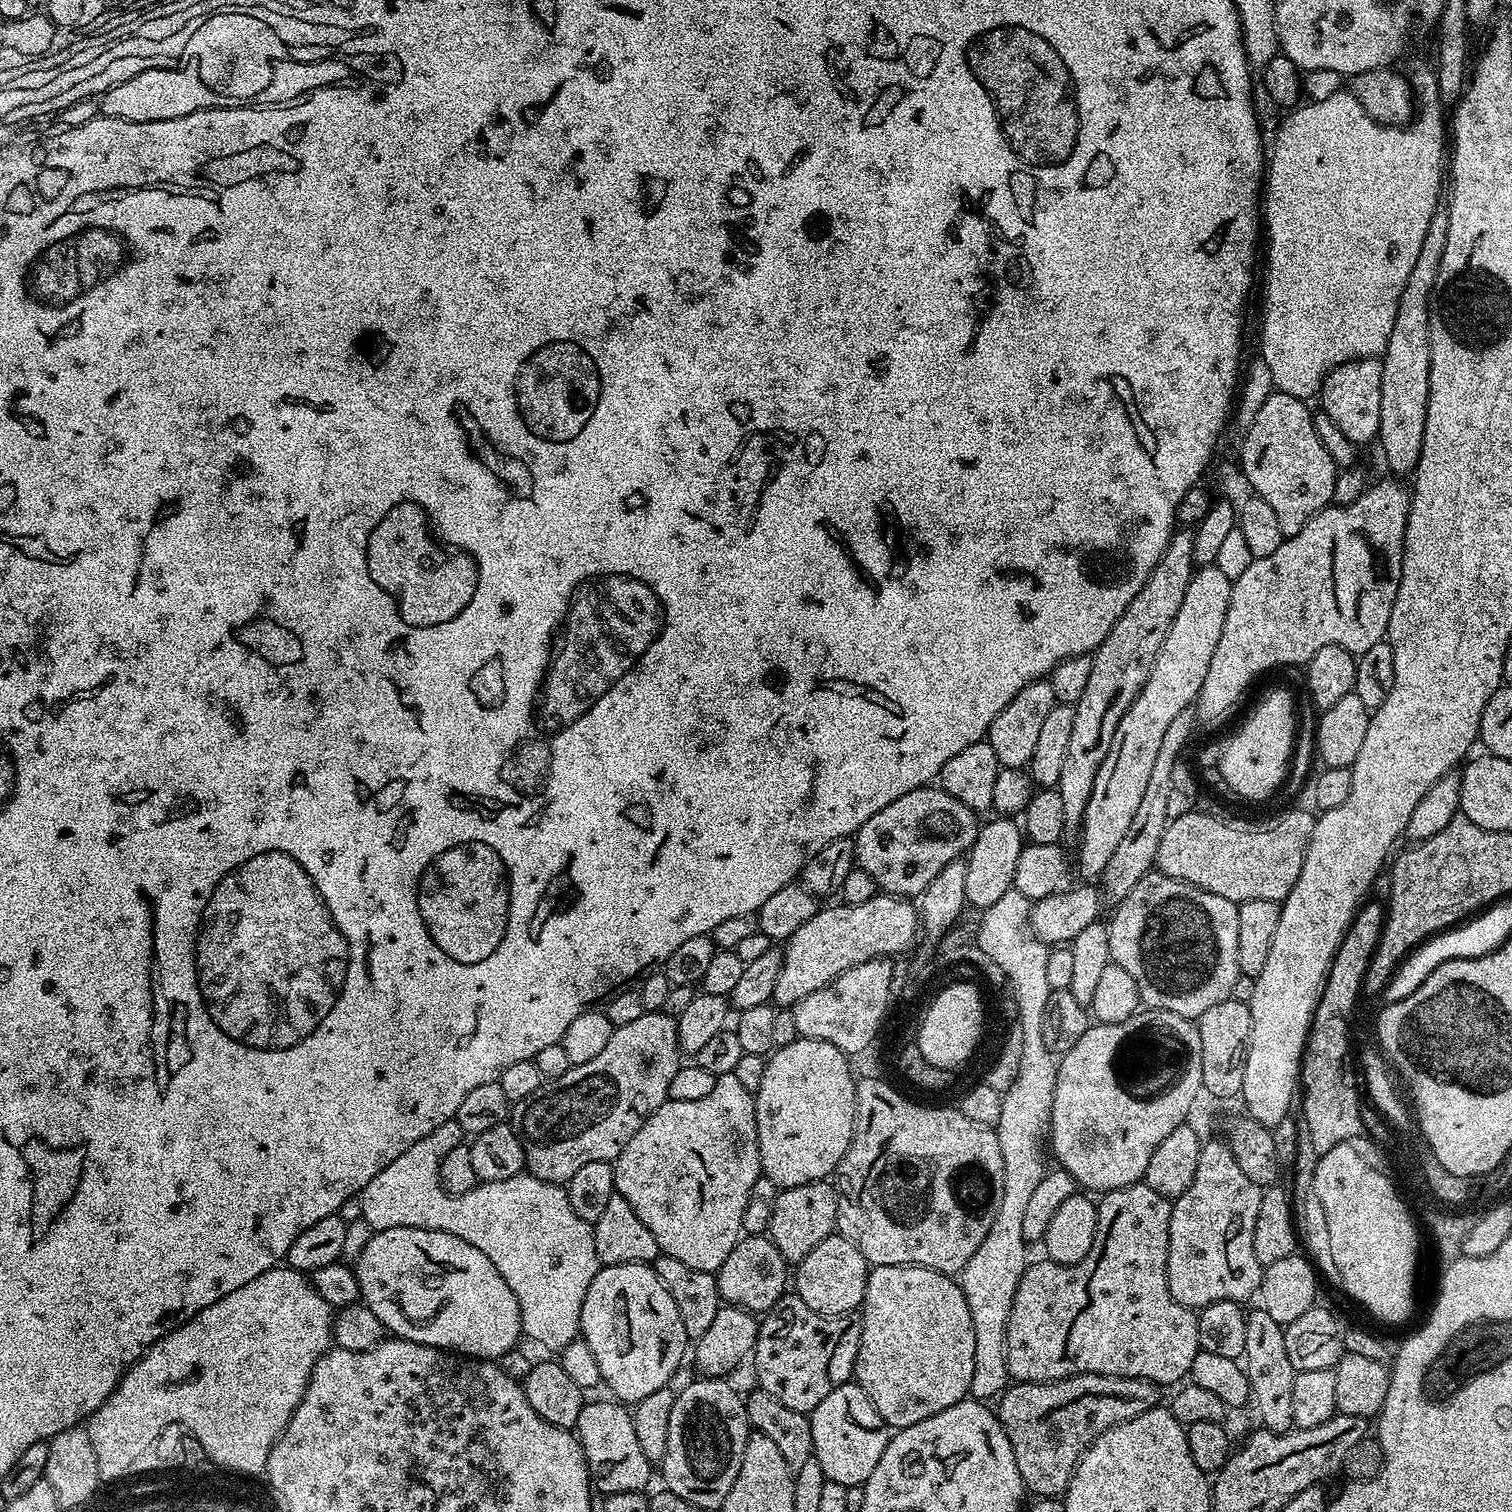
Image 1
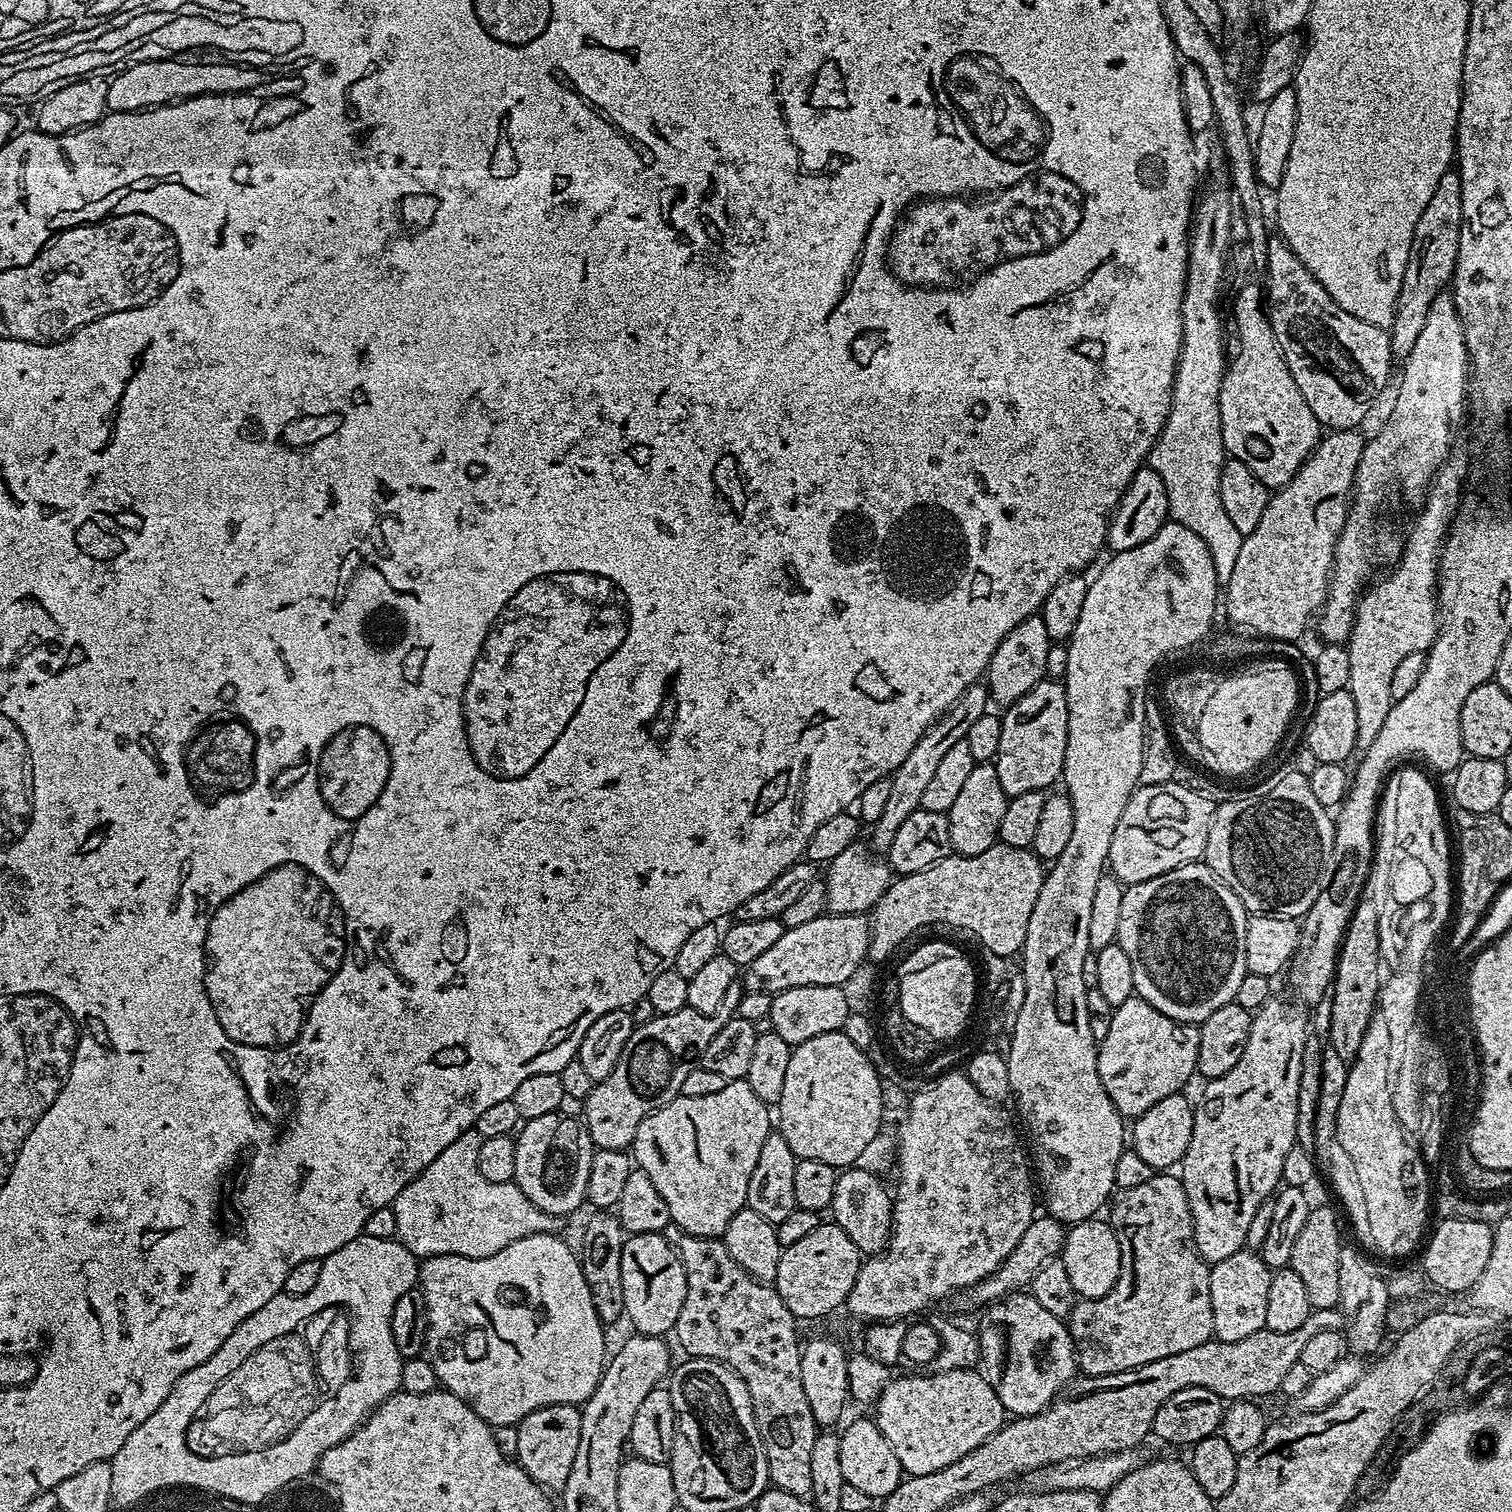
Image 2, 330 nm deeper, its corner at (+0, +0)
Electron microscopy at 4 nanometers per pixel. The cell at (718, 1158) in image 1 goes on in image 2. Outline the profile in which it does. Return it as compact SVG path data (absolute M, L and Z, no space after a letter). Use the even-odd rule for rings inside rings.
M747 1079L743 1080L730 1080L725 1082L722 1086L722 1090L718 1090L714 1094L706 1094L703 1098L690 1098L689 1096L675 1096L670 1103L666 1106L662 1106L656 1112L651 1112L646 1118L642 1118L642 1126L638 1126L638 1134L634 1134L632 1139L632 1147L630 1149L630 1155L634 1161L635 1167L640 1168L643 1172L650 1177L650 1182L654 1182L654 1190L658 1190L658 1194L662 1194L662 1202L666 1202L666 1210L670 1210L670 1221L678 1225L682 1231L686 1234L694 1234L695 1236L701 1236L702 1238L720 1238L723 1237L726 1226L730 1226L730 1218L734 1218L734 1214L738 1214L738 1210L742 1210L748 1203L748 1187L750 1186L750 1174L754 1174L754 1166L758 1166L758 1153L762 1151L762 1142L766 1142L768 1133L773 1131L774 1120L768 1117L770 1112L769 1105L762 1102L762 1098L758 1098L758 1094L754 1094L754 1090L750 1090Z

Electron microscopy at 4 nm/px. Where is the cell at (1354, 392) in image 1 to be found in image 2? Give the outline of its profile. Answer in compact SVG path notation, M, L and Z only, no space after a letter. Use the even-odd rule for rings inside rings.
M1272 238L1266 252L1266 307L1268 321L1276 335L1280 353L1284 355L1286 366L1298 382L1298 390L1302 390L1302 398L1306 398L1306 406L1314 410L1314 418L1328 430L1356 430L1368 416L1372 408L1372 399L1388 384L1388 375L1392 372L1392 338L1385 329L1370 326L1370 322L1362 322L1362 318L1354 318L1354 314L1346 314L1338 302L1326 294L1326 290L1298 262L1298 258L1290 250L1290 246L1282 238Z

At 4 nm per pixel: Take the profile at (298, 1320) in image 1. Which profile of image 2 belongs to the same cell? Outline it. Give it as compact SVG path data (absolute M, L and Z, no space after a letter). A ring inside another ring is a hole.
M361 1234L354 1237L350 1242L346 1242L346 1246L334 1250L334 1254L320 1261L322 1275L318 1278L318 1286L314 1286L310 1294L290 1297L281 1294L270 1298L270 1302L266 1302L262 1310L254 1310L250 1318L242 1321L234 1330L234 1334L230 1334L230 1338L226 1338L226 1342L222 1342L222 1346L218 1346L218 1350L214 1350L214 1354L206 1358L206 1362L194 1366L194 1370L186 1370L186 1374L182 1374L178 1382L174 1382L174 1390L170 1390L166 1402L162 1402L162 1406L158 1406L158 1410L154 1410L154 1414L150 1414L150 1418L146 1418L146 1422L142 1422L142 1426L138 1426L138 1430L130 1434L130 1438L126 1438L122 1450L118 1450L118 1454L112 1456L110 1463L116 1472L116 1480L124 1480L124 1488L152 1489L157 1486L156 1480L204 1480L205 1486L212 1493L219 1488L228 1488L228 1493L225 1495L228 1499L238 1499L244 1488L252 1488L252 1496L260 1496L260 1488L265 1490L276 1488L272 1478L272 1452L260 1452L260 1456L232 1456L232 1460L219 1460L213 1455L207 1460L206 1457L188 1449L188 1427L191 1426L195 1416L197 1419L201 1415L204 1404L210 1398L210 1394L214 1394L218 1381L224 1380L224 1376L228 1376L228 1372L232 1372L232 1368L236 1368L236 1364L240 1364L244 1356L248 1356L250 1346L264 1344L264 1340L270 1338L278 1338L285 1332L286 1324L296 1326L296 1340L302 1354L324 1356L324 1408L320 1408L320 1412L316 1412L316 1416L312 1416L304 1424L304 1428L310 1428L326 1414L326 1418L332 1424L322 1432L322 1448L326 1447L326 1442L340 1440L341 1435L363 1424L368 1415L387 1396L393 1396L401 1391L402 1357L394 1344L390 1318L394 1314L394 1302L398 1302L402 1294L411 1292L417 1287L420 1264L416 1255L399 1240L368 1235ZM287 1304L292 1308L300 1307L296 1312L297 1317L292 1316L284 1320L284 1307ZM311 1304L316 1309L313 1310L312 1316L308 1316L304 1308L310 1307Z

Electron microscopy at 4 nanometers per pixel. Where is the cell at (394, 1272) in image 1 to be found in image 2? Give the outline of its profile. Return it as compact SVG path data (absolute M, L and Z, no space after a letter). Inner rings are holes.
M543 1232L542 1234L532 1234L526 1238L518 1238L518 1242L510 1242L510 1246L502 1246L502 1250L498 1250L498 1254L490 1254L490 1258L466 1258L465 1256L442 1254L441 1256L429 1256L420 1264L420 1278L418 1281L418 1291L424 1295L424 1309L428 1315L428 1339L426 1341L426 1358L434 1366L434 1374L436 1375L439 1387L445 1392L452 1392L458 1398L462 1398L462 1402L466 1402L470 1406L470 1410L474 1410L474 1414L478 1414L478 1418L482 1418L491 1424L493 1428L498 1426L510 1426L511 1424L519 1425L520 1421L526 1418L526 1414L534 1414L534 1410L542 1410L546 1406L558 1406L559 1404L575 1404L582 1406L590 1398L590 1394L594 1394L594 1390L598 1386L598 1382L604 1373L606 1363L606 1343L605 1331L606 1325L599 1320L596 1310L594 1310L593 1299L590 1296L590 1287L586 1284L586 1278L583 1277L583 1266L581 1257L574 1251L564 1240L559 1240L559 1235Z

